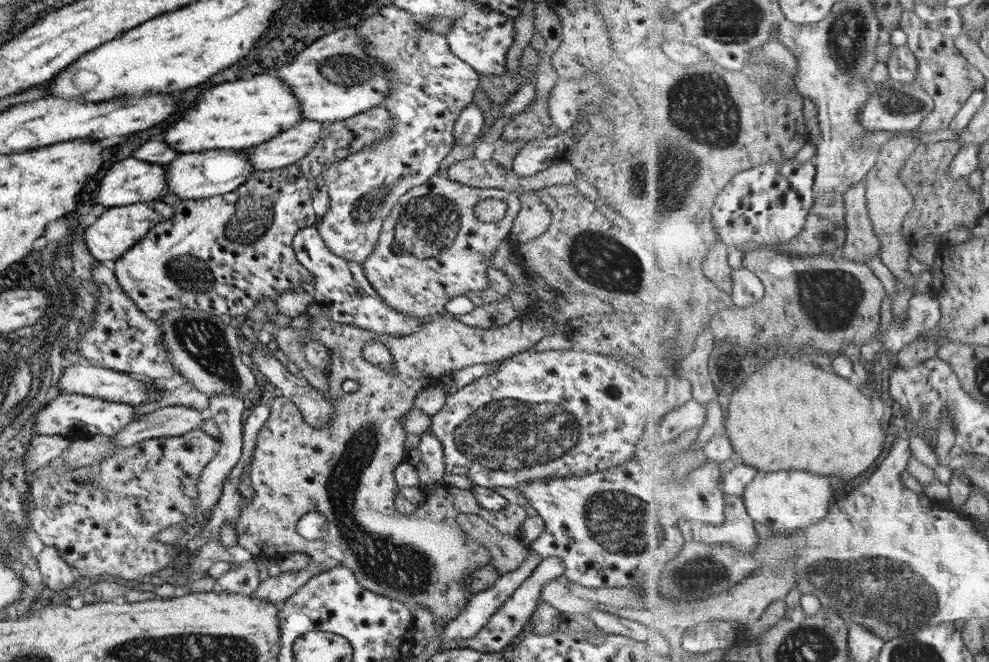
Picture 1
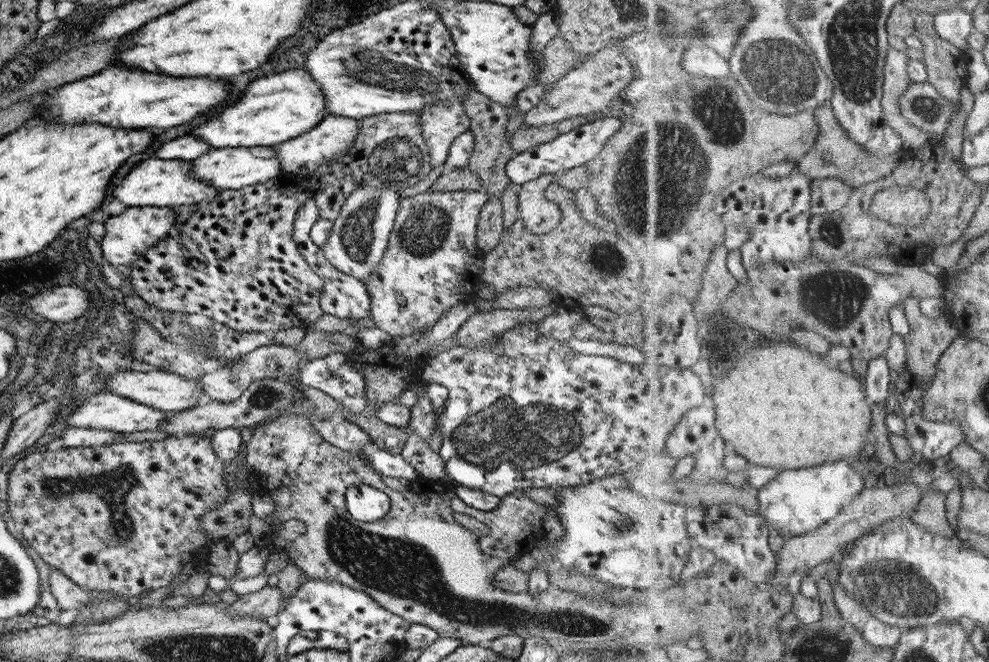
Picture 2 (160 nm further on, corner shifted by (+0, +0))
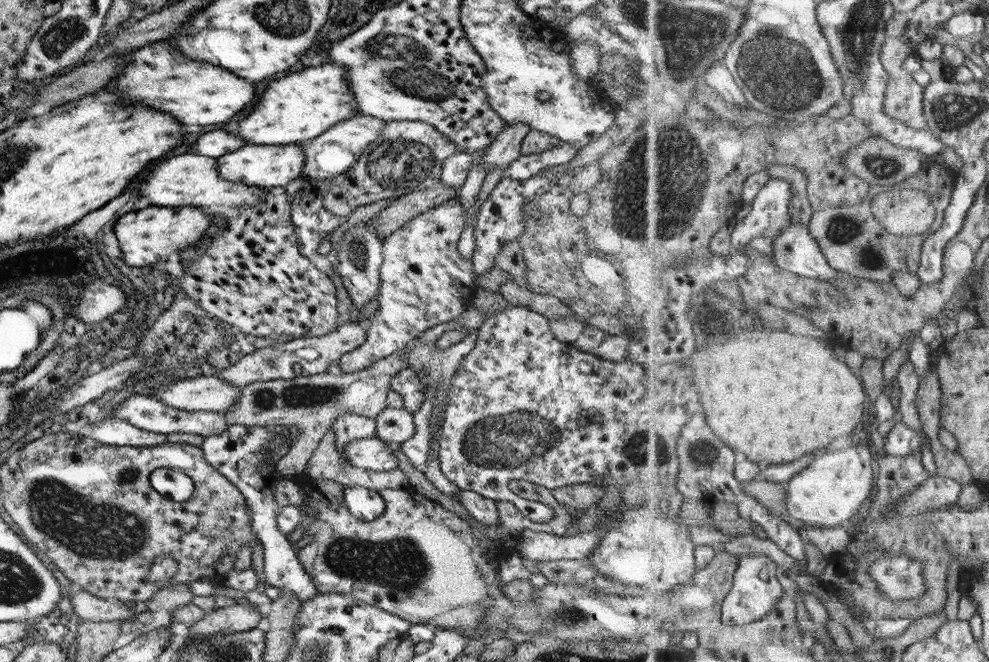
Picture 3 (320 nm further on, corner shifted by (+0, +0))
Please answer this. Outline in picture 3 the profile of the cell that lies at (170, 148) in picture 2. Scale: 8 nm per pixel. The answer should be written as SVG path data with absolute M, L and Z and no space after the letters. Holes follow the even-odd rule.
M215 130L215 132L207 132L207 134L192 134L185 149L191 154L217 158L233 152L243 145L243 139L238 134L227 134L223 130ZM191 140L197 140L197 142L191 144Z

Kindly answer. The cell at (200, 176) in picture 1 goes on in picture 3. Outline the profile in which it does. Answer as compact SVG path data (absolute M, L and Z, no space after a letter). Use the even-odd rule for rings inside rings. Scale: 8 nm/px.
M299 144L290 145L247 145L216 158L219 176L228 181L239 181L249 186L287 186L299 178L304 165L303 151Z

